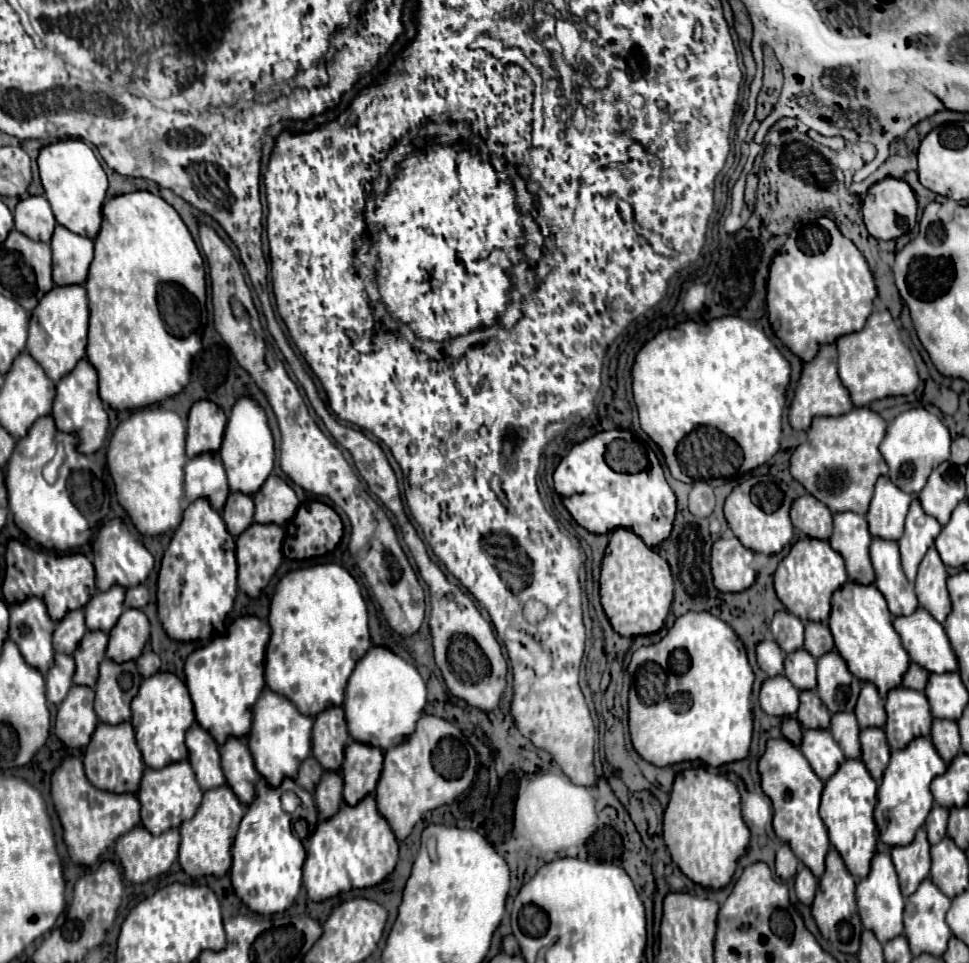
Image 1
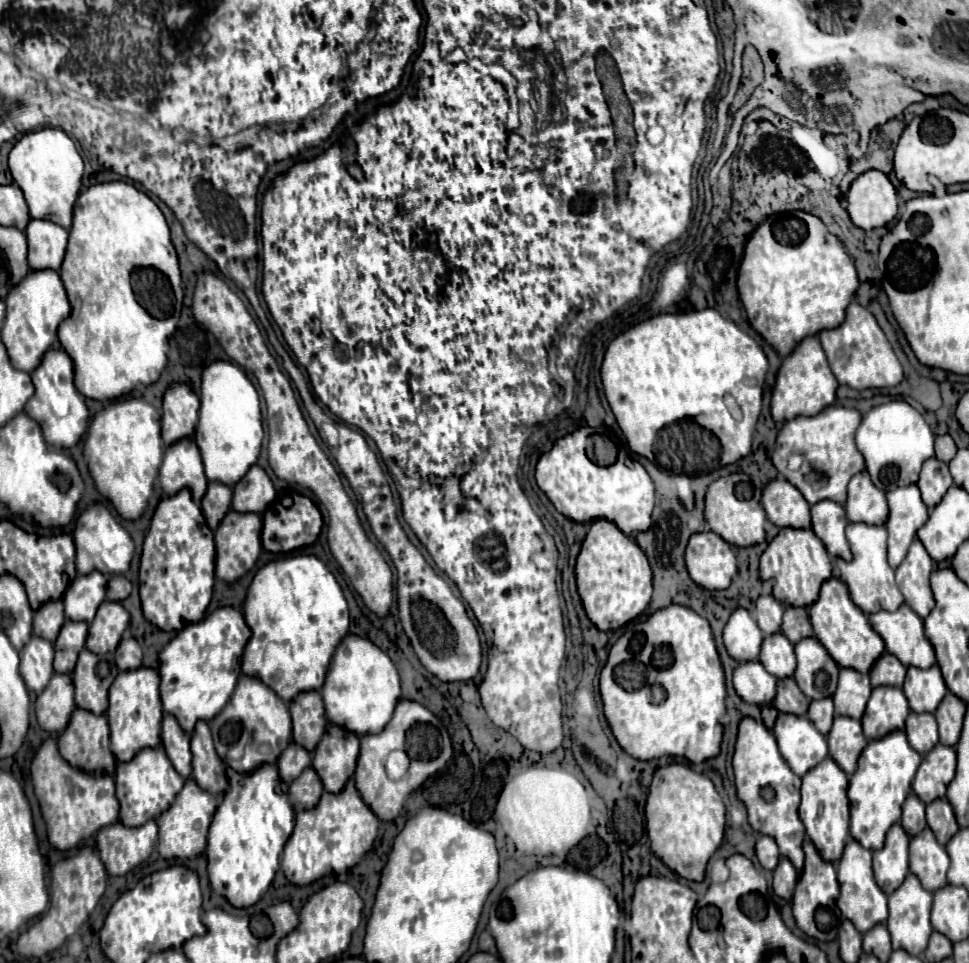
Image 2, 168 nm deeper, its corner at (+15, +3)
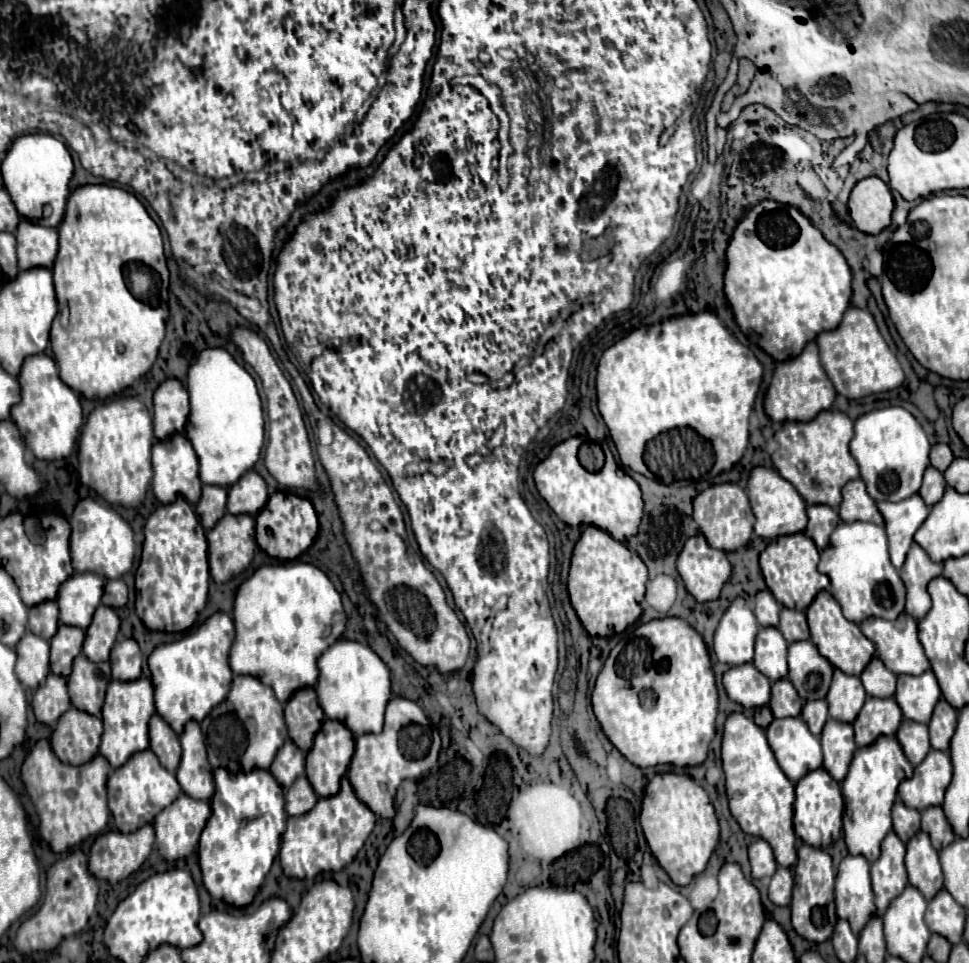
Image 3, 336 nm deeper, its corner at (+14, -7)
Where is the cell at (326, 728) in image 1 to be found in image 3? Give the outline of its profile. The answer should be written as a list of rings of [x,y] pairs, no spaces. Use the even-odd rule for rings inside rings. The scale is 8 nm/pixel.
[[[313,688],[297,690],[293,698],[285,704],[285,722],[289,728],[289,738],[307,752],[313,746],[313,738],[321,726],[321,718],[325,718],[317,694]]]

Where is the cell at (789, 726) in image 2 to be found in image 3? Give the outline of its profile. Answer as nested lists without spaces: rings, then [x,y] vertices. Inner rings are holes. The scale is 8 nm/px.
[[[775,718],[765,728],[767,742],[785,772],[793,782],[803,778],[807,772],[821,768],[823,752],[819,738],[809,734],[805,722],[797,718]]]

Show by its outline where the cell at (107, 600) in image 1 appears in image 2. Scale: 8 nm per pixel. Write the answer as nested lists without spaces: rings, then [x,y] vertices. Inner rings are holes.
[[[100,572],[76,576],[76,580],[62,596],[66,618],[82,620],[86,624],[92,622],[92,616],[96,616],[96,610],[104,600],[106,600],[106,578]]]

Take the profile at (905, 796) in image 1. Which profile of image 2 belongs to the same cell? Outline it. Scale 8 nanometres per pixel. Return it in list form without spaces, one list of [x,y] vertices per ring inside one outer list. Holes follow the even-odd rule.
[[[892,732],[884,740],[870,742],[858,760],[858,770],[850,778],[850,834],[864,848],[880,850],[886,840],[886,832],[892,824],[900,822],[902,804],[910,794],[914,774],[920,766],[922,756],[908,744],[906,734]]]

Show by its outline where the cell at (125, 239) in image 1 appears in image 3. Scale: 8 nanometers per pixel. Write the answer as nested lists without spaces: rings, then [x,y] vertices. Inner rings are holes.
[[[87,184],[87,186],[75,188],[67,198],[67,210],[65,210],[65,216],[63,216],[57,230],[59,230],[59,250],[57,250],[57,258],[53,262],[53,268],[51,268],[53,270],[53,284],[55,284],[55,296],[57,296],[59,306],[63,306],[63,304],[69,306],[67,328],[61,326],[59,320],[55,320],[55,324],[51,328],[51,348],[55,354],[57,366],[59,366],[59,376],[69,388],[81,392],[85,398],[109,398],[113,394],[119,394],[121,390],[131,386],[133,380],[137,380],[149,372],[149,368],[153,366],[153,362],[157,358],[157,350],[161,346],[161,340],[165,336],[165,318],[169,314],[169,308],[167,308],[169,270],[167,270],[167,262],[165,262],[165,254],[163,254],[163,238],[161,238],[157,224],[147,214],[145,206],[131,192],[117,188],[117,186],[107,186],[107,184]],[[119,344],[125,346],[123,354],[117,352]]]

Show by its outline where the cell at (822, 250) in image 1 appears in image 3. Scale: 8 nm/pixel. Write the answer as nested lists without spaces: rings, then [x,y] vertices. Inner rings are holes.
[[[761,200],[751,206],[737,222],[725,256],[723,288],[735,314],[735,322],[741,332],[749,336],[749,340],[753,340],[777,362],[797,356],[807,342],[815,340],[819,332],[837,328],[849,306],[851,270],[847,260],[795,206],[777,204],[773,200]]]

